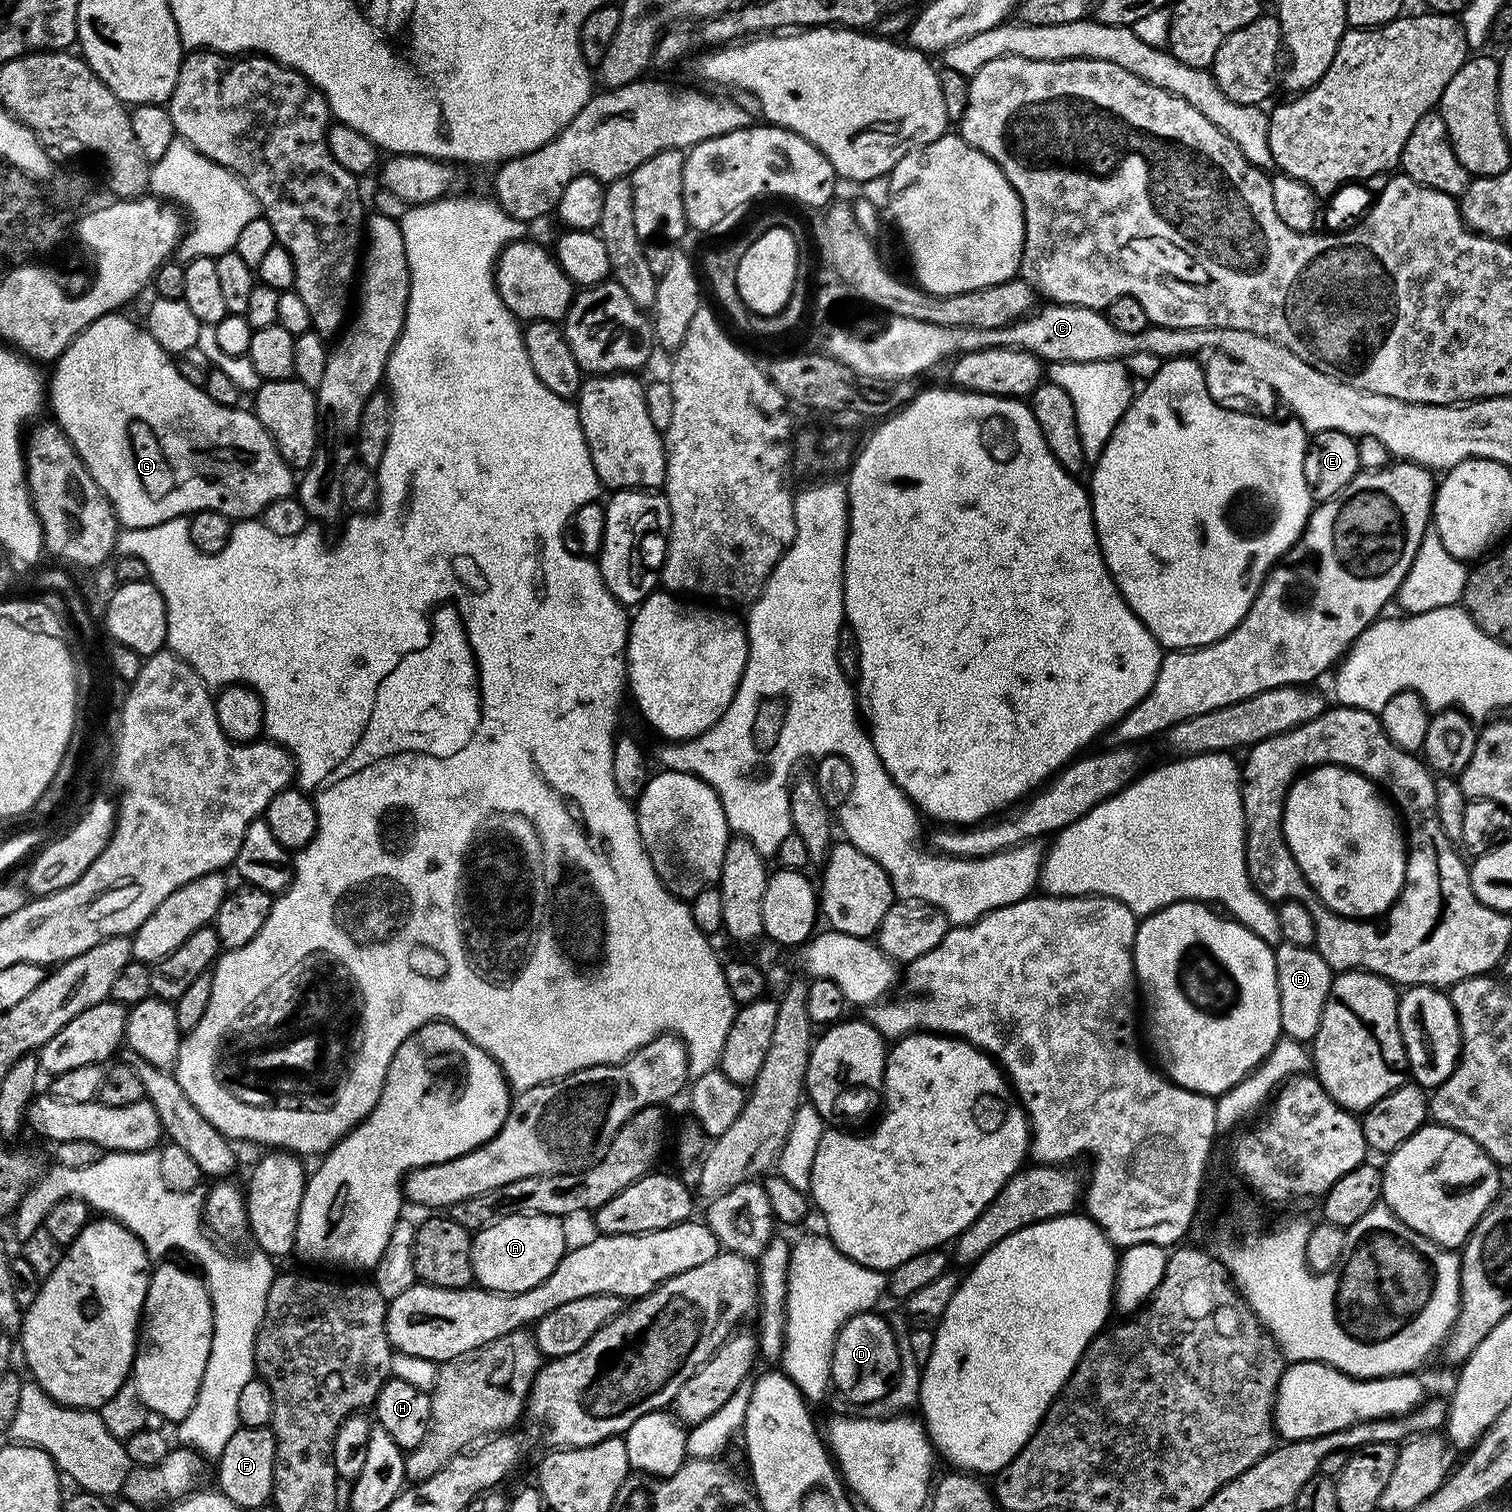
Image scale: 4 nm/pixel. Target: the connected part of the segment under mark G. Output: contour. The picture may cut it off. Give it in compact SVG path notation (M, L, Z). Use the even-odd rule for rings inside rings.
M109 314L98 318L90 326L83 328L78 335L66 346L66 350L55 361L52 372L52 412L55 423L68 435L68 441L76 448L76 452L82 458L88 473L98 482L98 486L106 494L116 511L116 519L124 528L149 528L158 526L162 522L170 522L174 518L185 518L194 512L202 510L214 510L229 518L256 518L263 513L270 502L278 502L278 498L291 496L294 492L293 469L284 461L282 454L276 448L276 443L270 438L270 434L262 426L262 422L256 417L255 411L243 412L243 407L220 405L210 398L199 383L187 380L176 369L177 362L158 344L148 332L147 327L135 324L127 320L124 314Z

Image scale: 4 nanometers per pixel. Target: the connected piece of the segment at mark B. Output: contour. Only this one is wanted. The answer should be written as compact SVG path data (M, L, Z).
M1283 942L1275 945L1280 1031L1287 1039L1311 1042L1318 1034L1322 1010L1330 994L1334 969L1320 957L1315 947L1303 948Z

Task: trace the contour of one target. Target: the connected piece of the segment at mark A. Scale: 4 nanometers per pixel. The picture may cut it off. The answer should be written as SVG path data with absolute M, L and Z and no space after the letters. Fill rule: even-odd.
M511 1216L487 1224L472 1238L472 1275L475 1283L491 1292L525 1292L538 1286L546 1278L550 1278L554 1266L558 1266L558 1262L564 1257L564 1224L565 1221L559 1216Z

